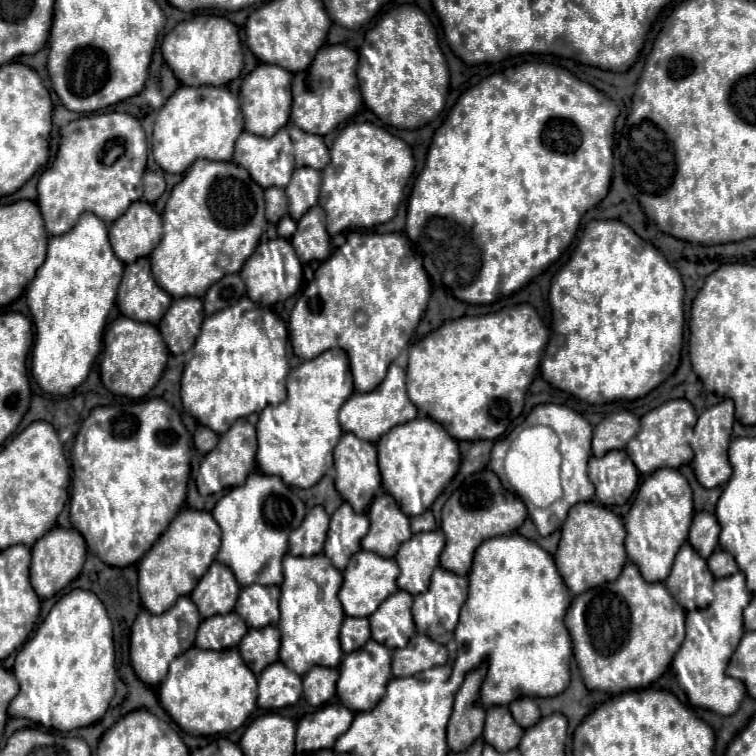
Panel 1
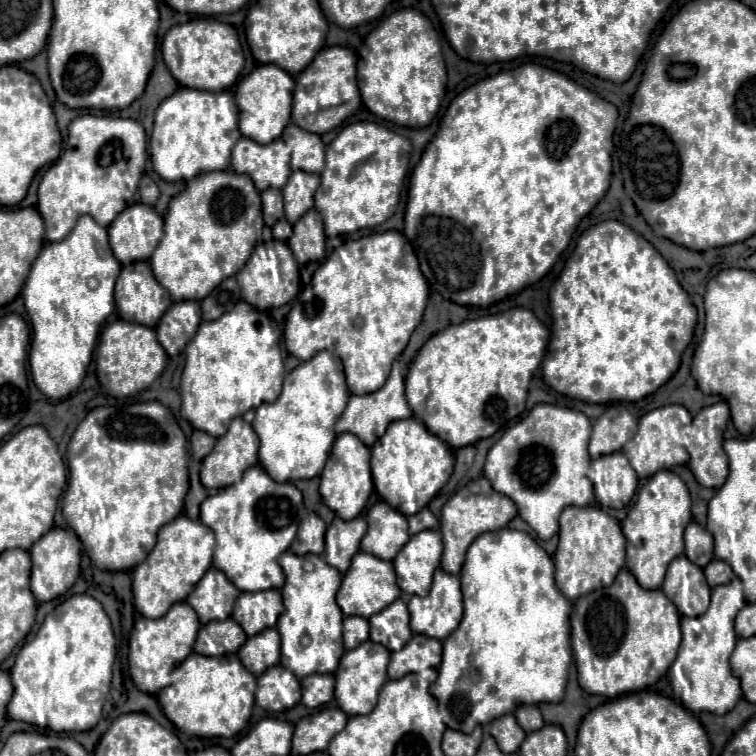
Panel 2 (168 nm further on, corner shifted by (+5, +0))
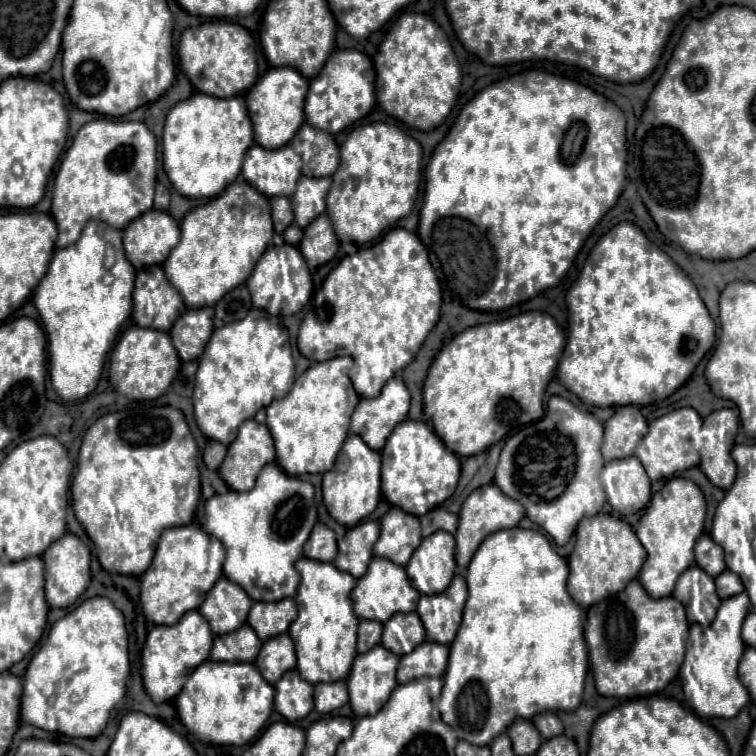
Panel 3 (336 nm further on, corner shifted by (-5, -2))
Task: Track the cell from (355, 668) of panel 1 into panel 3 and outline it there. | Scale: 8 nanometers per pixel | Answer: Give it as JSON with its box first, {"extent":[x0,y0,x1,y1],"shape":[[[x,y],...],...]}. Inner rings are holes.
{"extent":[348,644,398,718],"shape":[[[380,644],[374,646],[370,652],[356,656],[348,676],[350,706],[354,716],[358,718],[374,716],[382,708],[382,704],[386,704],[386,700],[390,698],[390,692],[396,688],[396,668],[398,668],[398,656]]]}

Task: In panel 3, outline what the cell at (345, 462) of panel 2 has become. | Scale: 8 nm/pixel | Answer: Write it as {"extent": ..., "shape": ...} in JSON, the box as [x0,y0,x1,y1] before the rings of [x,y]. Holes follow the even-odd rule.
{"extent":[322,434,380,528],"shape":[[[350,434],[338,454],[334,468],[322,478],[322,496],[324,506],[338,524],[346,528],[356,526],[362,518],[372,514],[380,502],[380,454],[370,450],[360,436]]]}

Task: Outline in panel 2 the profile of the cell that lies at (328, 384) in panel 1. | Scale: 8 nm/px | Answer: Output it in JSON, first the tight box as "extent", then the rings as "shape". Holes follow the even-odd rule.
{"extent":[252,350,348,482],"shape":[[[322,350],[314,358],[298,364],[284,378],[282,394],[276,402],[262,404],[256,410],[252,428],[260,438],[258,460],[276,482],[308,480],[320,474],[336,438],[336,418],[344,412],[348,396],[340,358]]]}

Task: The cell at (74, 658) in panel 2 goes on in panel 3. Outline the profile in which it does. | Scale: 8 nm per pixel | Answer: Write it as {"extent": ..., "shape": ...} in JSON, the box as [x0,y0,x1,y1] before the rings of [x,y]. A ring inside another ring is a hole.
{"extent":[20,596,128,738],"shape":[[[102,596],[84,600],[78,608],[68,612],[52,626],[46,642],[32,656],[22,680],[24,694],[20,704],[20,720],[46,732],[58,732],[70,738],[96,738],[104,732],[112,708],[124,698],[128,674],[128,630],[122,612]]]}

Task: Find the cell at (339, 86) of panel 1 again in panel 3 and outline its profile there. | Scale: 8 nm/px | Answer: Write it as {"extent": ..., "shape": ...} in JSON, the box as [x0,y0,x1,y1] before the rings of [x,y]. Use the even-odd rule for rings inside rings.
{"extent":[306,50,376,134],"shape":[[[336,50],[324,64],[322,72],[310,80],[310,90],[306,96],[306,122],[314,128],[338,134],[346,130],[352,122],[364,118],[376,102],[374,96],[374,64],[358,50]]]}

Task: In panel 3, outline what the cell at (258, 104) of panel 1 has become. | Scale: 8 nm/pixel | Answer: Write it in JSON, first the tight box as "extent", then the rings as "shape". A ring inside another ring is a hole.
{"extent":[246,68,308,148],"shape":[[[272,68],[246,94],[250,120],[254,126],[254,142],[264,148],[286,146],[298,128],[304,124],[304,98],[308,80],[294,68]]]}

